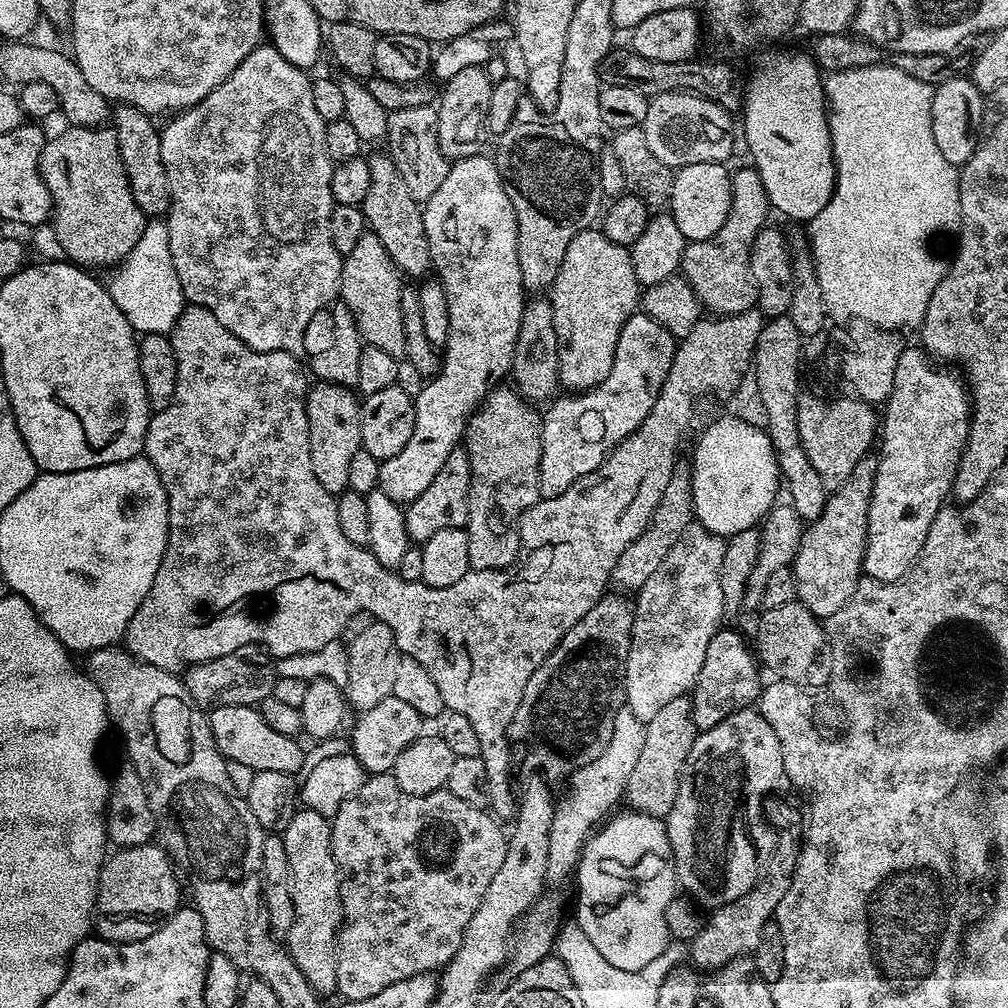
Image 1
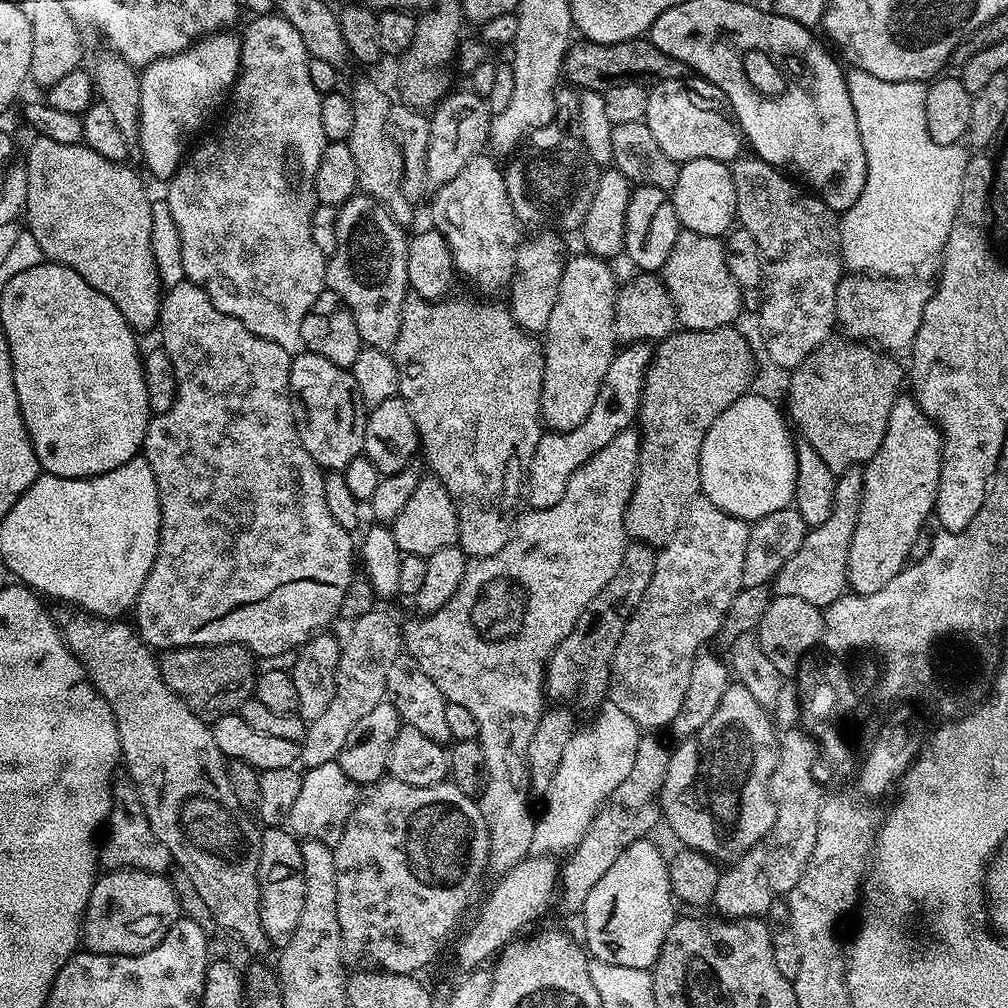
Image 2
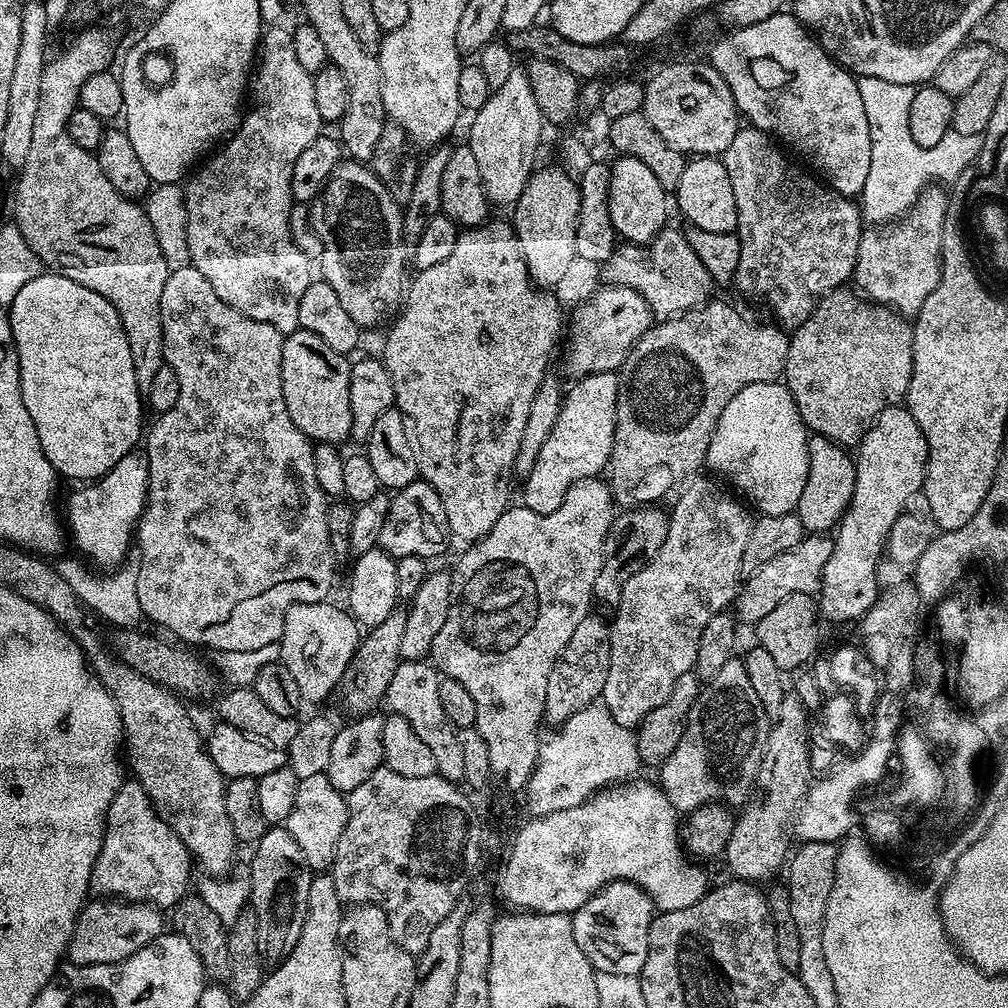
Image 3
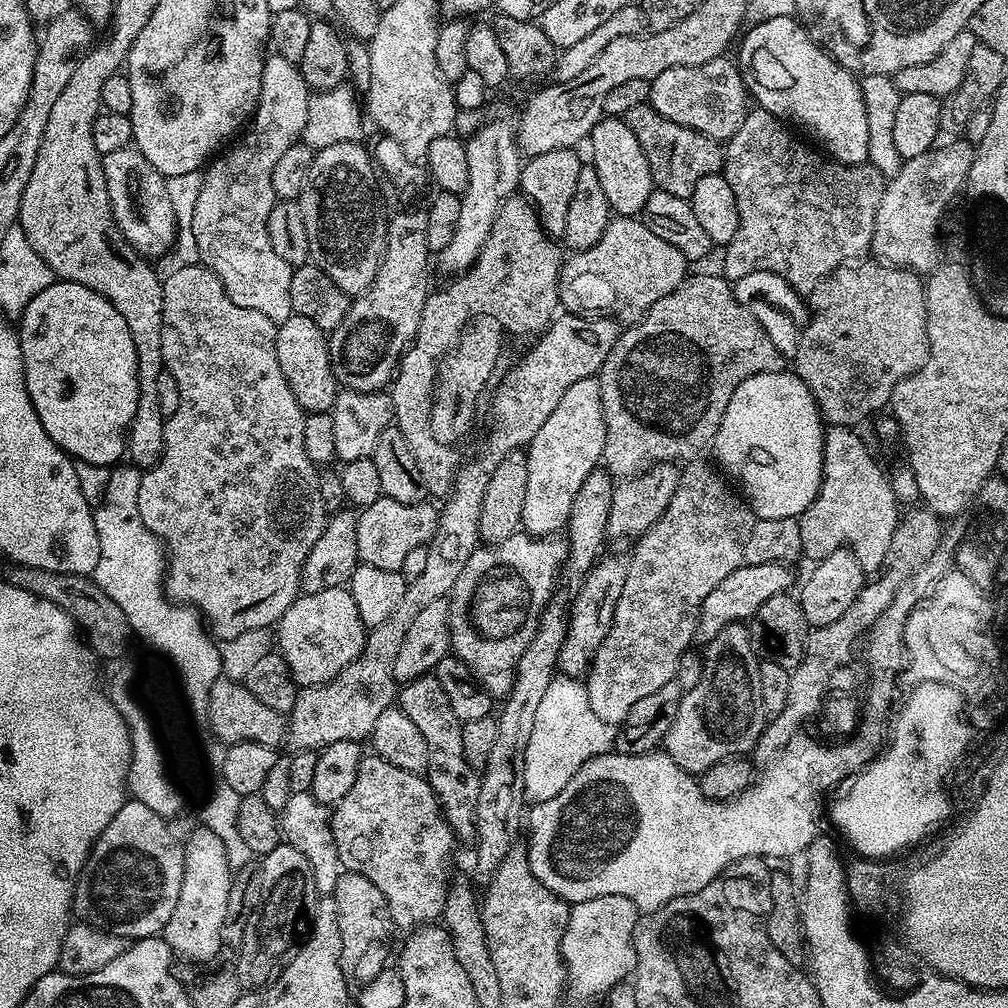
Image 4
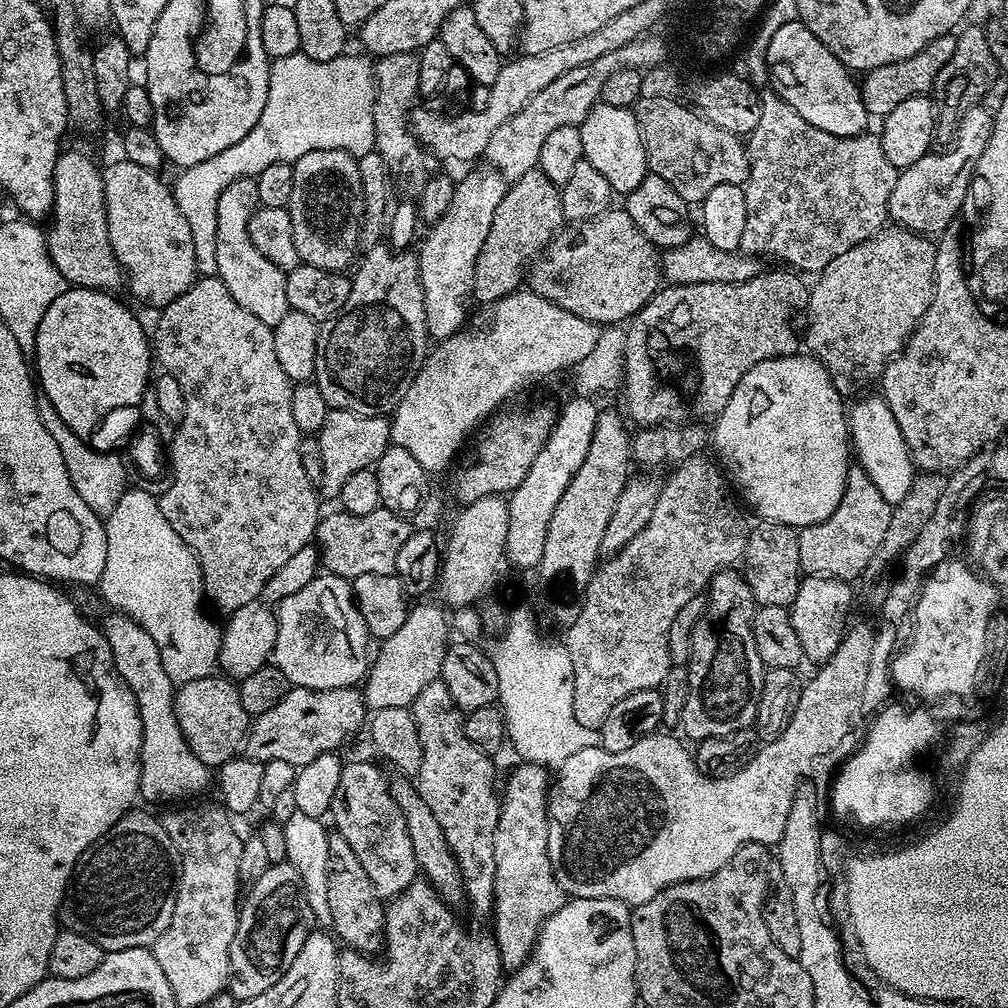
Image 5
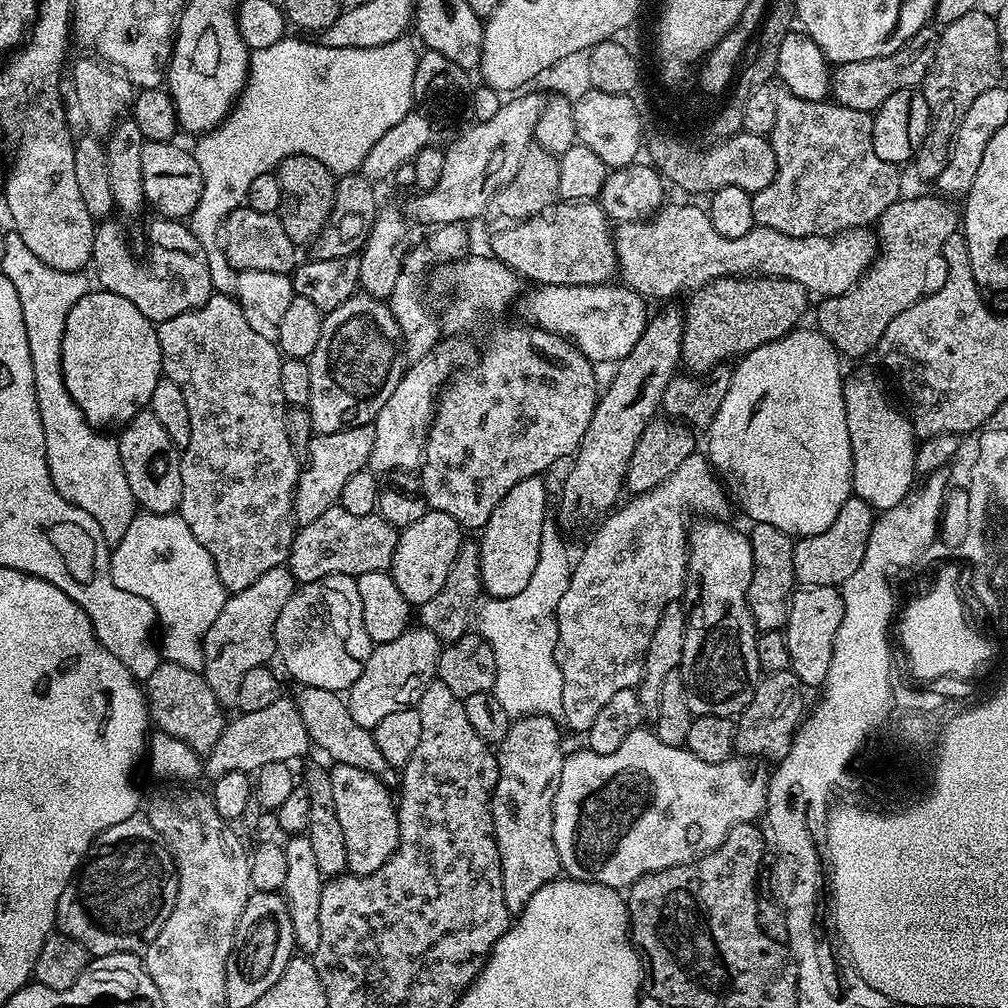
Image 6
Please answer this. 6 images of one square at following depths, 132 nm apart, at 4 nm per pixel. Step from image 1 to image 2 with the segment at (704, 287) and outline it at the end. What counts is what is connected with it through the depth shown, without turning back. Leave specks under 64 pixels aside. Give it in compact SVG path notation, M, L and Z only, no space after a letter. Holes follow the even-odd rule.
M681 230L678 234L674 250L664 263L662 279L674 302L676 323L681 329L689 332L701 332L735 325L736 316L742 311L742 293L738 282L734 282L734 278L730 275L730 266L726 266L724 246L725 241L718 236L694 234L687 230Z

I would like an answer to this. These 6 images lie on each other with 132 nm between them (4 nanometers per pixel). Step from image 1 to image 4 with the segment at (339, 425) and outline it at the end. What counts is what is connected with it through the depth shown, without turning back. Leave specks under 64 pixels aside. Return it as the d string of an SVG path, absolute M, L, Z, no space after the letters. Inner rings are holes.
M293 314L288 320L284 320L276 330L276 353L278 354L278 366L282 366L282 374L286 374L286 382L298 402L298 406L309 412L331 412L336 404L338 381L332 369L332 359L328 349L328 336L310 318L302 318Z

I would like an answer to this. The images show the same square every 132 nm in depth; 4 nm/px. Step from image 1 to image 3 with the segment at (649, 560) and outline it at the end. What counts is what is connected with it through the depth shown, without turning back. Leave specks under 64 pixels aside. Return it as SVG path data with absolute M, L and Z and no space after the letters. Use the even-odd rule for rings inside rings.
M715 300L695 307L691 312L684 312L673 320L653 323L646 334L638 338L626 362L618 369L620 381L610 461L610 487L612 499L621 509L655 505L672 487L675 489L683 485L689 477L699 473L705 467L710 438L718 426L718 418L722 418L722 410L726 410L726 402L730 402L730 398L746 386L781 379L786 351L785 333L775 332L772 328L759 328L738 309Z

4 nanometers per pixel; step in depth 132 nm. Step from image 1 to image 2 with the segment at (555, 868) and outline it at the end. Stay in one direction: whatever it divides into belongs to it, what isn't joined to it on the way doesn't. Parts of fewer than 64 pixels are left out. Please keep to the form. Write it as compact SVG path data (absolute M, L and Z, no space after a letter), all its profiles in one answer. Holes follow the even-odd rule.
M605 702L595 712L596 717L589 728L581 727L573 732L548 791L543 793L544 813L539 813L532 843L537 853L571 853L586 834L600 807L608 801L610 794L614 794L614 790L618 790L618 785L634 767L634 750L638 750L642 729L629 716L622 714L614 703Z

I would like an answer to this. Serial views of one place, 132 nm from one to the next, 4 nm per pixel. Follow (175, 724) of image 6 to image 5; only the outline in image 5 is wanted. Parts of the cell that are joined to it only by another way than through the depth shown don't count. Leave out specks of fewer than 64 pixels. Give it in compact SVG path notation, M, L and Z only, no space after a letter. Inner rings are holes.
M213 674L206 678L198 678L194 682L186 682L175 689L174 718L178 718L178 726L190 746L190 750L206 767L218 770L227 760L234 759L243 749L244 740L248 736L250 717L242 706L239 687L223 674Z

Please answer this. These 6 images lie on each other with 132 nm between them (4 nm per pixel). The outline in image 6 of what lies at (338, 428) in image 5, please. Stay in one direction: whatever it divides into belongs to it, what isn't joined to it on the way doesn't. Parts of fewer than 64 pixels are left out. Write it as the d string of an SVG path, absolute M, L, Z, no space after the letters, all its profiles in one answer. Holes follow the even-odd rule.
M372 424L338 430L334 434L313 435L292 496L292 518L297 525L314 522L314 518L322 518L326 510L337 507L342 485L350 479L350 474L365 471L375 441Z

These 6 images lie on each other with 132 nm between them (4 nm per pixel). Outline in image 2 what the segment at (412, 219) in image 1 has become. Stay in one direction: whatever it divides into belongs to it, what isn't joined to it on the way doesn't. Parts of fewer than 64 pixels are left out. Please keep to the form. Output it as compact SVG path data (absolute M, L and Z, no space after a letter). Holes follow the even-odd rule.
M372 80L358 81L350 91L350 99L354 110L354 126L350 129L346 143L354 157L354 166L358 166L359 191L377 200L397 224L408 226L414 204L402 194L402 154L398 154L398 146L387 132L386 114L390 100L384 97L383 90Z

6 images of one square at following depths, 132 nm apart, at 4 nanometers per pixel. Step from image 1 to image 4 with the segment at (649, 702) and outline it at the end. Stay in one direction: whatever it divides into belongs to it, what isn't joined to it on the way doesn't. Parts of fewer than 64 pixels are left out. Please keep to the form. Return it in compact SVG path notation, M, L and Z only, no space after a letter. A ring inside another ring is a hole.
M688 462L683 465L680 474L680 485L678 490L674 490L674 498L670 498L670 504L666 506L666 512L662 514L662 518L658 518L658 522L654 522L654 526L650 526L648 532L635 541L634 547L636 549L630 552L626 586L622 586L622 598L618 598L616 603L614 622L610 626L610 634L606 634L606 638L602 642L600 649L596 651L596 656L592 660L592 666L588 670L586 687L588 697L590 698L590 710L594 710L594 714L598 714L598 718L602 718L602 722L613 726L623 724L626 714L630 714L630 710L642 698L647 698L650 694L654 694L654 690L662 690L662 686L666 686L666 682L676 679L678 658L682 658L682 654L689 651L690 645L693 643L696 633L696 620L700 616L700 607L706 598L706 594L710 594L710 590L714 590L714 586L718 586L718 582L722 582L722 578L726 578L726 574L730 574L735 568L739 568L744 563L746 538L750 538L750 530L756 524L757 517L752 515L751 508L733 491L729 481L711 463L709 463L710 465L696 463L700 462Z

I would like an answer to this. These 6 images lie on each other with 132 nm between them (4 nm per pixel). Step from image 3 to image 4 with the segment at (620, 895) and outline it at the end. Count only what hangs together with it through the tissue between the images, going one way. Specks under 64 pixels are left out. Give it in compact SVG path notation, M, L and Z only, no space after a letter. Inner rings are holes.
M603 896L590 898L585 904L575 905L568 914L568 928L562 934L560 953L566 962L570 988L580 996L596 996L607 993L609 987L617 983L624 972L624 968L631 969L634 964L632 954L632 925L634 923L634 909L630 898L621 896Z

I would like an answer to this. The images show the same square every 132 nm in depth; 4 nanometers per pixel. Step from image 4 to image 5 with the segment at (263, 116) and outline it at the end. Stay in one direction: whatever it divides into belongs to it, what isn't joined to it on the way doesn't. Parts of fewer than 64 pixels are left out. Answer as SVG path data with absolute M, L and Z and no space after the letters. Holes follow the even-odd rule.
M245 178L230 182L226 190L218 198L218 234L216 235L216 253L218 254L218 270L216 275L230 290L234 302L242 306L242 310L250 310L254 318L266 322L266 326L275 328L289 312L286 298L286 274L270 258L265 258L250 242L248 223L255 214L260 199L255 179Z

